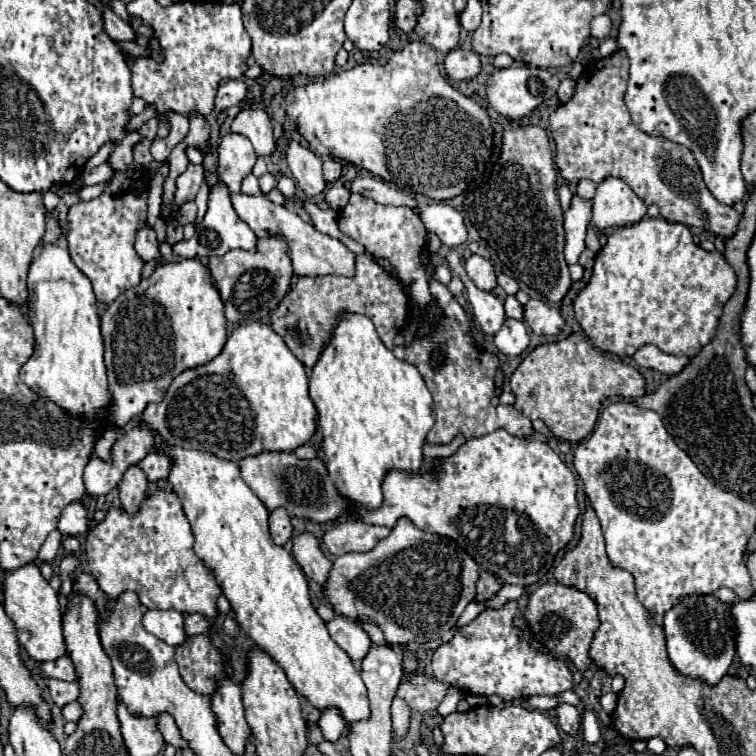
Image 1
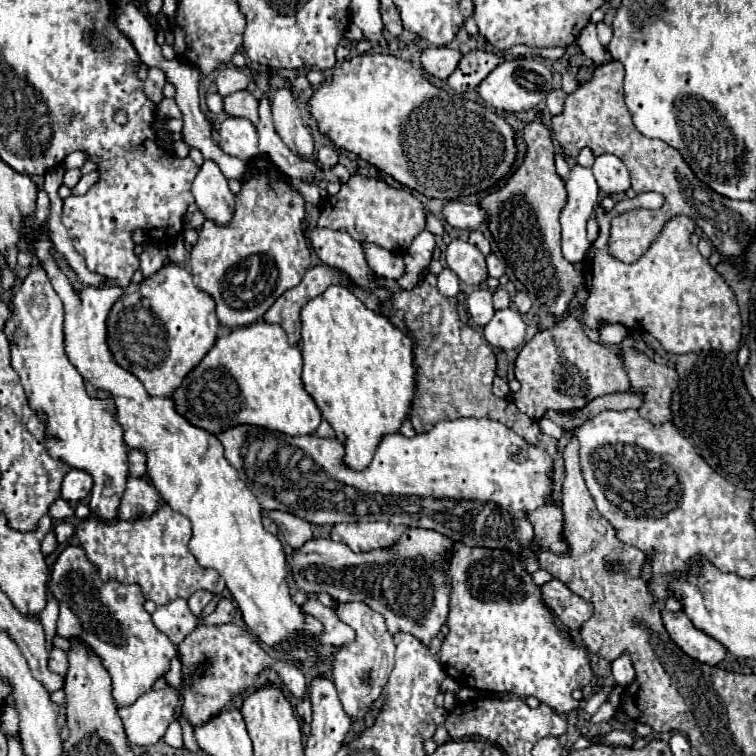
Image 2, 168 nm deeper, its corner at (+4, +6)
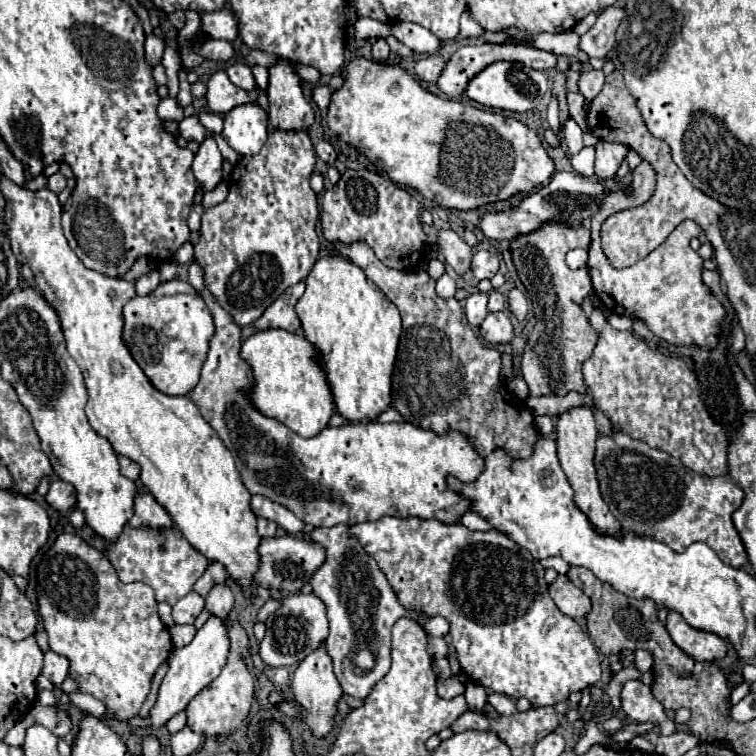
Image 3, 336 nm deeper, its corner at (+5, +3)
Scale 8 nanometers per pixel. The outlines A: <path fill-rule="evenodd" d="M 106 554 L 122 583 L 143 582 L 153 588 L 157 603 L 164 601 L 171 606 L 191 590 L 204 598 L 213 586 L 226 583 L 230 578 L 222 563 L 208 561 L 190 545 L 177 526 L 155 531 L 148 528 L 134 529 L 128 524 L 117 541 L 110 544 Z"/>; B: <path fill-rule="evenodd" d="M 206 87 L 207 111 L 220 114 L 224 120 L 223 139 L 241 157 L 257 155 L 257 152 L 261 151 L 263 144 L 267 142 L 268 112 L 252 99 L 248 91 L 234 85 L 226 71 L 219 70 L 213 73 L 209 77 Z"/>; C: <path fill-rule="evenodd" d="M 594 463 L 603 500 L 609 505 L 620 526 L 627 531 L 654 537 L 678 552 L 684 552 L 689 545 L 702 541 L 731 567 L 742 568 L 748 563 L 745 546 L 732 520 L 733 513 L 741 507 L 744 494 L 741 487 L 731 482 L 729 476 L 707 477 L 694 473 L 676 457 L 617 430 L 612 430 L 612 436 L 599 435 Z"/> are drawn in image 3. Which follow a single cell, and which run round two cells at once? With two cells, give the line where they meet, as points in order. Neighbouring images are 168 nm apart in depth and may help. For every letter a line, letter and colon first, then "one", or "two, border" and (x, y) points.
A: two, border (208, 561), (204, 571), (194, 582), (193, 589)
B: two, border (253, 101), (237, 104), (221, 115)
C: one

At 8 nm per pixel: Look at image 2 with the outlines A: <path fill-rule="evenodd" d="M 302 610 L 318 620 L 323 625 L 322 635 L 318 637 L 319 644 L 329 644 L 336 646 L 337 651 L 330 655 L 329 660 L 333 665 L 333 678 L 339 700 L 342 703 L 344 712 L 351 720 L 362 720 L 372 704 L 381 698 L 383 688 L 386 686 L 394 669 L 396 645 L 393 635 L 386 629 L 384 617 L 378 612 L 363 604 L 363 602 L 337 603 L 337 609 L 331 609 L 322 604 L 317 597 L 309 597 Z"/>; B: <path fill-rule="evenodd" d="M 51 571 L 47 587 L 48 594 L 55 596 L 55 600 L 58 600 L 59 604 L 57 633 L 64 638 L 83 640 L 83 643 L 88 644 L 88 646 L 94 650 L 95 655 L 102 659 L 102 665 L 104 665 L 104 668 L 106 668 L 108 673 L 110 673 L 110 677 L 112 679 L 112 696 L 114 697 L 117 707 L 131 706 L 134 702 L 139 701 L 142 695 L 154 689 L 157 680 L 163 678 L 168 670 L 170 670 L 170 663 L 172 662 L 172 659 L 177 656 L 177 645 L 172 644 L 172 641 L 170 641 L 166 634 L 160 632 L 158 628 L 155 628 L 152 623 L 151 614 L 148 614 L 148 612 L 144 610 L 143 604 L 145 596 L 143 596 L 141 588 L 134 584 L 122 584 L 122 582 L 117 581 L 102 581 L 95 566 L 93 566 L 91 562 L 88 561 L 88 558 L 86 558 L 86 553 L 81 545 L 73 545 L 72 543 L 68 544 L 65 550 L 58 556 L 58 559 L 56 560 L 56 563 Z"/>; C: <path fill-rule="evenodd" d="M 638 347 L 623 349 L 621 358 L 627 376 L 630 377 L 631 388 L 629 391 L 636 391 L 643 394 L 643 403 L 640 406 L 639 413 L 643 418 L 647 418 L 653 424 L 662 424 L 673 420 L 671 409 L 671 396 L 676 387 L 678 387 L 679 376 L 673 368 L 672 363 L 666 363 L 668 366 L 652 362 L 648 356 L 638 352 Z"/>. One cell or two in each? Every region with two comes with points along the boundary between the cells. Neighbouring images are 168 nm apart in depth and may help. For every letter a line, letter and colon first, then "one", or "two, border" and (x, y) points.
A: two, border (336, 610), (335, 612), (353, 629), (354, 633), (354, 639), (344, 643), (339, 649)
B: one
C: one

